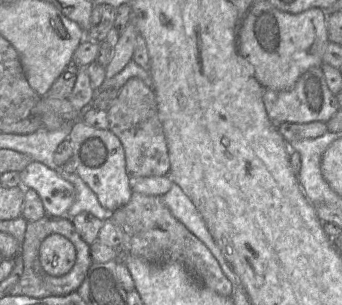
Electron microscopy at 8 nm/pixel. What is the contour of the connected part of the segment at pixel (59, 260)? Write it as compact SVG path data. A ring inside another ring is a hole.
M51 234L40 245L39 260L45 273L63 276L73 268L76 262L76 248L65 236Z

